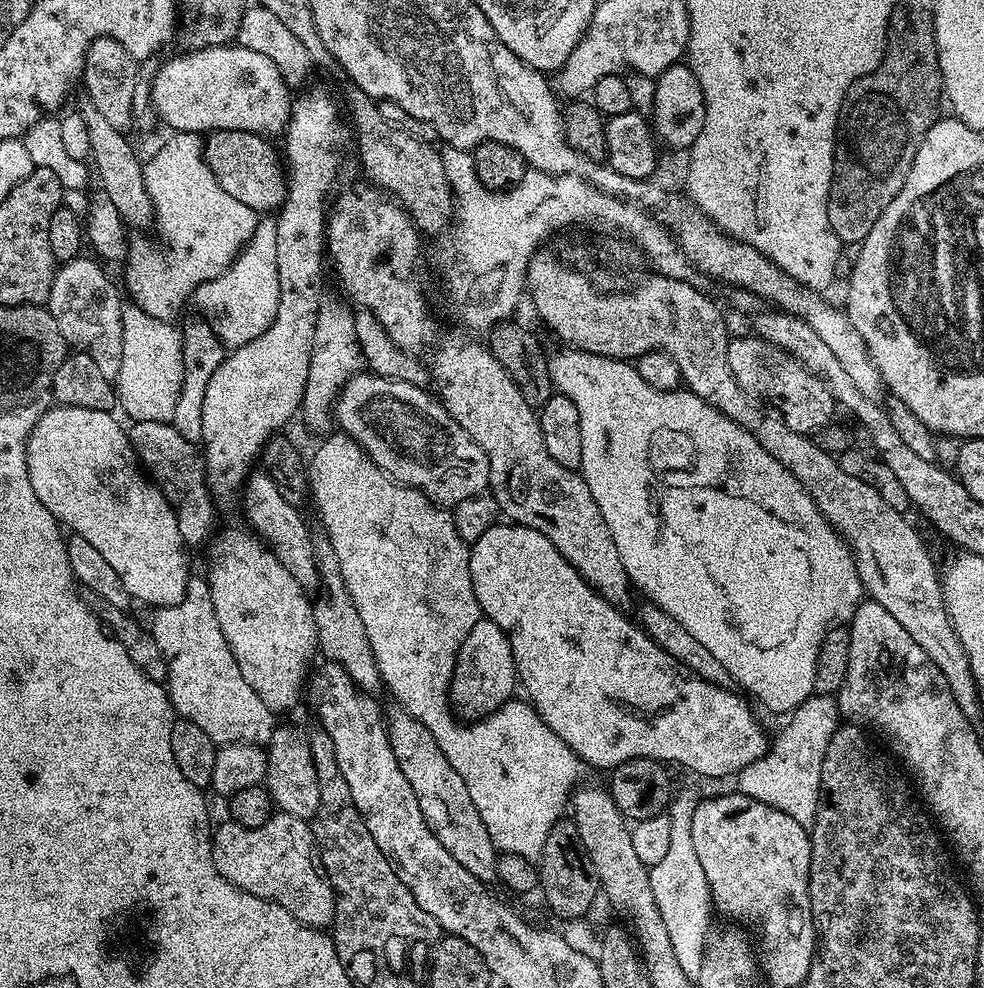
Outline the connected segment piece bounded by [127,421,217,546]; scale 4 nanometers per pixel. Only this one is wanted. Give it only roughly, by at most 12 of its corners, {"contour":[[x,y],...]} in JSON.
{"contour":[[171,422],[127,433],[185,545],[207,541],[217,501],[201,449]]}

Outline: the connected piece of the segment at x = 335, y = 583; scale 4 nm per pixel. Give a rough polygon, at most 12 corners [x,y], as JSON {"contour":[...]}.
{"contour":[[327,535],[314,540],[320,584],[316,643],[357,688],[380,672]]}

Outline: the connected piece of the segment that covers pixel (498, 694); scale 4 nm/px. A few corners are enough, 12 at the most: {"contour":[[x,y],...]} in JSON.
{"contour":[[481,618],[456,652],[453,709],[476,722],[513,699],[508,635]]}

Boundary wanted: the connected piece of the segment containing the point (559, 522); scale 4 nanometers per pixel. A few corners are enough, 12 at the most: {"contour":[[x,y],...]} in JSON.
{"contour":[[483,343],[432,356],[438,399],[488,456],[509,521],[606,602],[632,581],[579,471]]}

